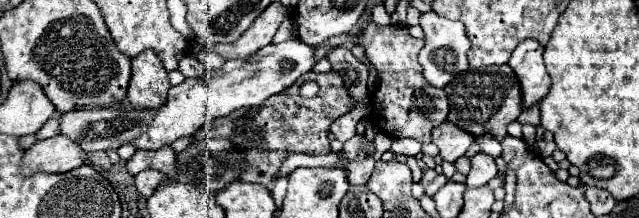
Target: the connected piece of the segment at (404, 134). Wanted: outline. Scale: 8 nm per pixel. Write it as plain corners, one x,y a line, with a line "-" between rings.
370,22
366,30
356,38
364,46
370,64
378,70
378,86
372,94
370,120
378,130
392,138
414,138
422,144
430,142
432,128
442,124
448,116
448,96
442,88
428,86
418,54
424,48
424,40
410,36
406,26
378,26

